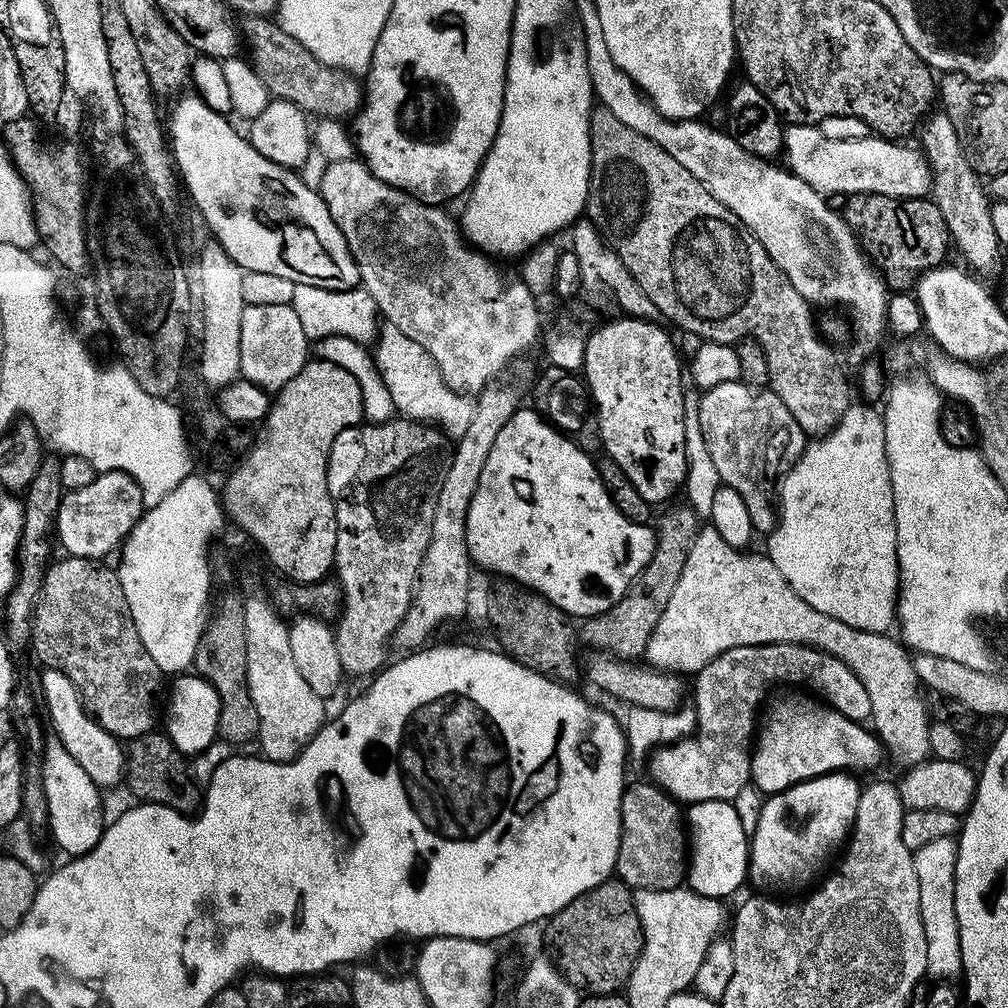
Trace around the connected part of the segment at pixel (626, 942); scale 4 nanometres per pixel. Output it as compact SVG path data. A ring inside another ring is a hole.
M609 878L597 888L591 888L586 894L574 898L574 902L554 913L547 924L548 944L553 948L554 959L564 979L580 989L581 993L605 996L611 992L619 993L627 985L636 959L640 957L640 949L644 946L644 931L638 918L633 889L619 878Z

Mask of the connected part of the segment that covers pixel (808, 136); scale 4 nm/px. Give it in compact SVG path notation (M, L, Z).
M788 124L782 132L782 156L785 156L786 167L802 182L806 182L820 196L844 193L845 196L857 196L859 192L867 192L873 197L927 197L932 187L932 176L929 172L926 156L919 147L903 148L900 142L875 134L868 136L848 136L839 140L836 134L822 134L819 127L810 124Z

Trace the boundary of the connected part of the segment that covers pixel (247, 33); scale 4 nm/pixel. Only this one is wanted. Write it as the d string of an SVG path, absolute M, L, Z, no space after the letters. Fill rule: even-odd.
M249 16L243 22L245 24L242 24L242 36L246 41L247 51L252 51L250 63L256 69L258 78L262 78L269 97L294 102L294 106L298 106L312 118L355 117L364 102L364 84L357 77L350 72L343 72L340 68L326 66L318 58L314 58L314 54L310 54L310 50L306 50L306 46L302 46L302 42L298 42L298 38L286 34L286 30L282 30L275 19Z

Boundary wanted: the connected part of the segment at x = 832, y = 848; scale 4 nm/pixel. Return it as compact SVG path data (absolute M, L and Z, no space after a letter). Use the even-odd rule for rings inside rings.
M847 771L830 772L765 799L768 801L760 808L756 829L750 832L750 880L760 887L757 889L772 894L787 893L787 888L807 889L807 884L829 867L828 859L845 847L856 820L862 787L856 780Z

